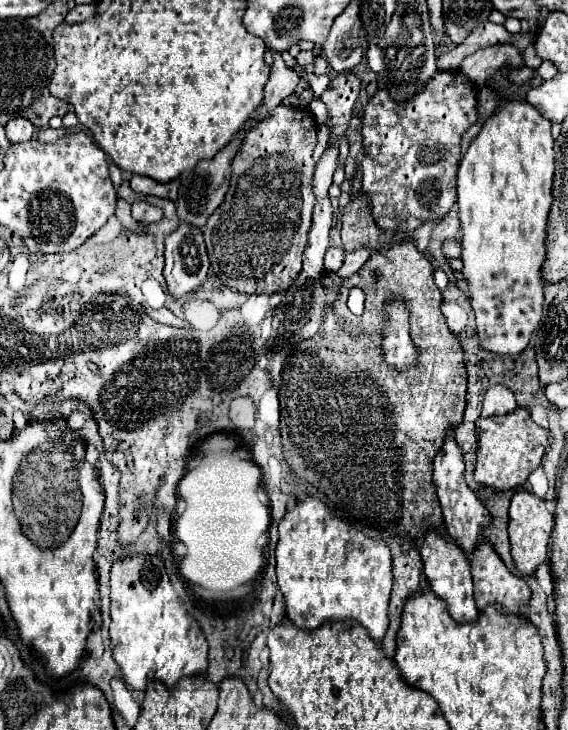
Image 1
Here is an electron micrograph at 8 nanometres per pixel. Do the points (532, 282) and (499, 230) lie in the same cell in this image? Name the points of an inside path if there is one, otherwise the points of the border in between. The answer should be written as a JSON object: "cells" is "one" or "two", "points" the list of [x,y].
{"cells":"one","points":[[506,237]]}

